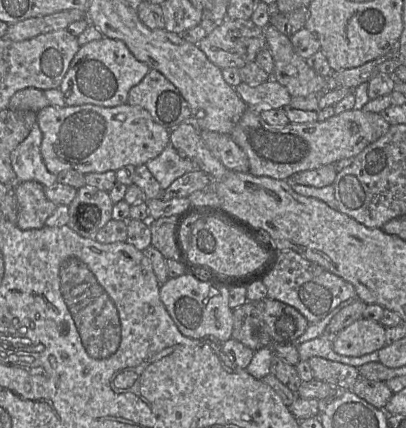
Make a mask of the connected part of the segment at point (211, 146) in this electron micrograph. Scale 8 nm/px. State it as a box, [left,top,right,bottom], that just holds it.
[199,129,249,173]

